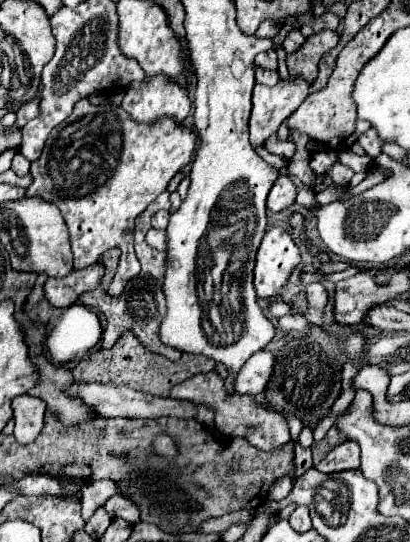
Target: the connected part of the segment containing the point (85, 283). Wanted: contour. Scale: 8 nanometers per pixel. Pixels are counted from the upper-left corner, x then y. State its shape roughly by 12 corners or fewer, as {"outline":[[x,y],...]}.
{"outline":[[104,265],[72,269],[44,285],[54,307],[76,303],[84,291],[96,289]]}

